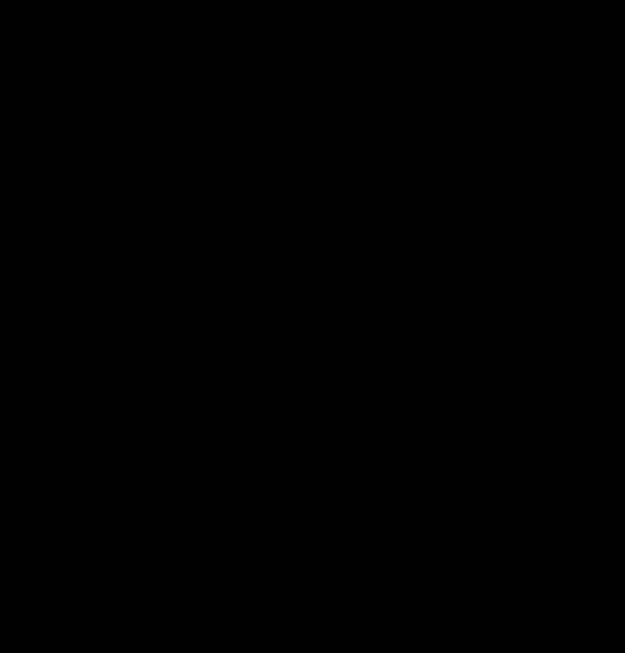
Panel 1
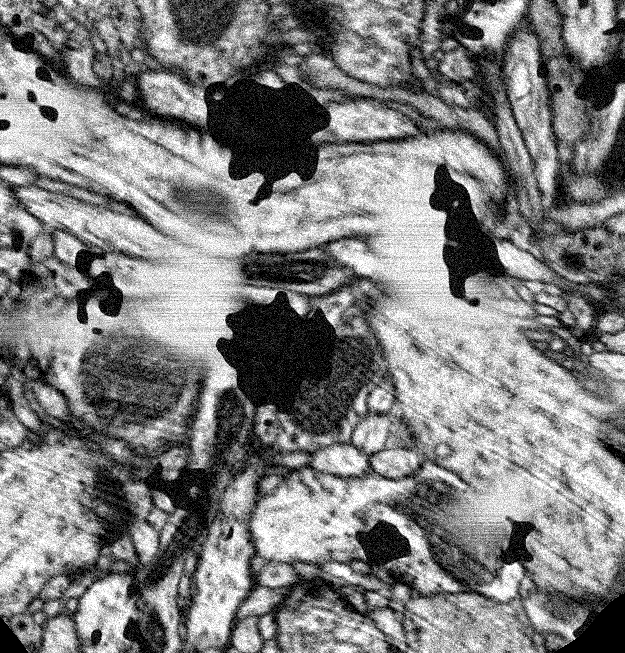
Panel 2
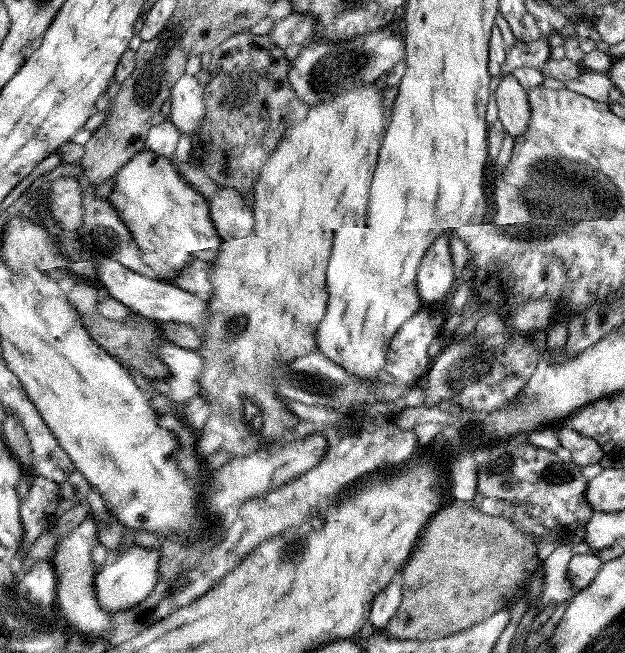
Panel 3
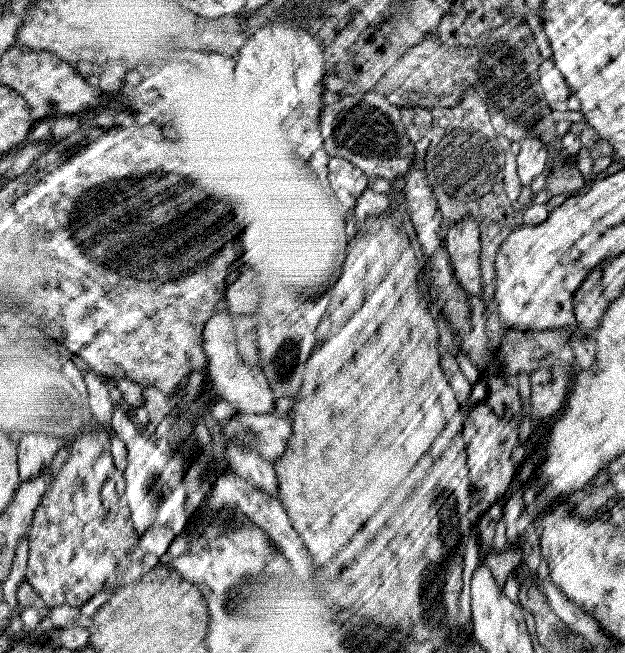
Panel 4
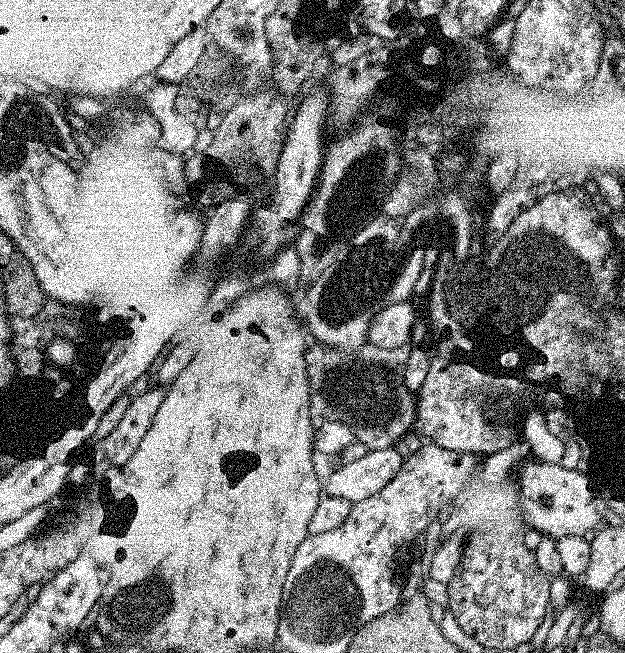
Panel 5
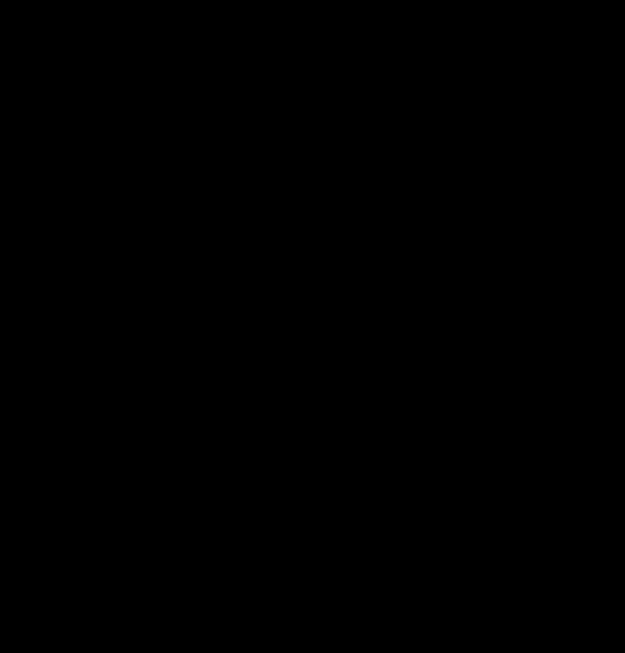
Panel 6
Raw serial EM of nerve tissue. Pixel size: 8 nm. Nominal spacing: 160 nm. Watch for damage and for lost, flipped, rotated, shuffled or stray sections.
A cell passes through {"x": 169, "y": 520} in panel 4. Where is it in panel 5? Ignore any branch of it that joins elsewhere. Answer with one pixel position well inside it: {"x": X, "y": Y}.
{"x": 446, "y": 556}

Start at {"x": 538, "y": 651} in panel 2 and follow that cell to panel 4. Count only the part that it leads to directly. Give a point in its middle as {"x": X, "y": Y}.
{"x": 156, "y": 631}

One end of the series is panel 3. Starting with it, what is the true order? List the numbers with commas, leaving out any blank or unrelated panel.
3, 4, 5, 2

